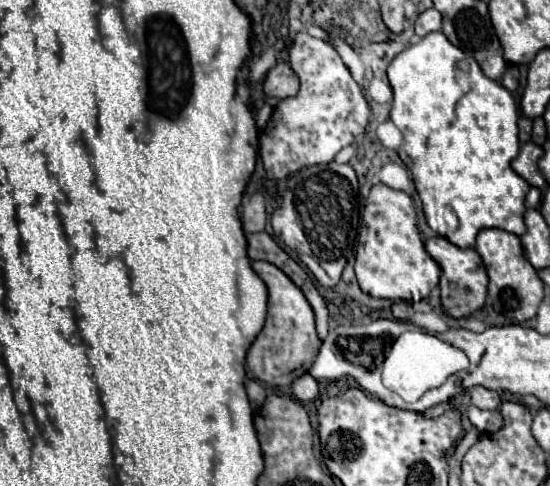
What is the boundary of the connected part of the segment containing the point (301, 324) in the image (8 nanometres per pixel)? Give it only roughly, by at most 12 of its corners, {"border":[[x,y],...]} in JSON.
{"border":[[273,263],[267,285],[265,327],[247,351],[261,381],[305,375],[321,341],[303,291]]}

